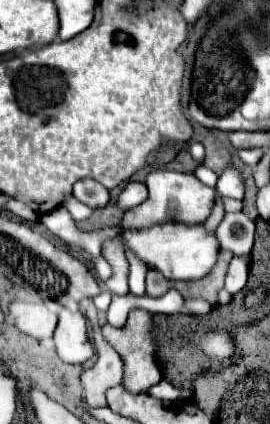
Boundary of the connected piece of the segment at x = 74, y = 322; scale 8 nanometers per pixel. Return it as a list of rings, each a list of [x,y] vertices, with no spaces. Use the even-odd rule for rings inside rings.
[[[64,310],[54,332],[56,352],[68,364],[82,364],[94,356],[94,344],[86,332],[86,318],[78,310]]]

